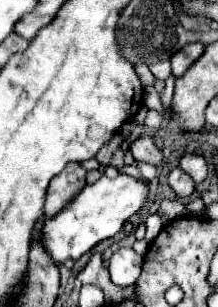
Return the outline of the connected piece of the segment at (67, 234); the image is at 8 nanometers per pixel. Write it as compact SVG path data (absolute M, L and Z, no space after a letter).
M120 174L118 178L100 176L98 182L86 184L78 192L78 196L74 196L74 200L66 208L62 208L56 216L42 216L42 220L34 230L36 234L40 234L42 246L50 250L50 258L54 258L54 262L58 262L60 266L64 264L66 258L78 260L98 242L116 236L128 222L128 218L140 210L146 196L148 196L146 182L140 182L126 174Z

